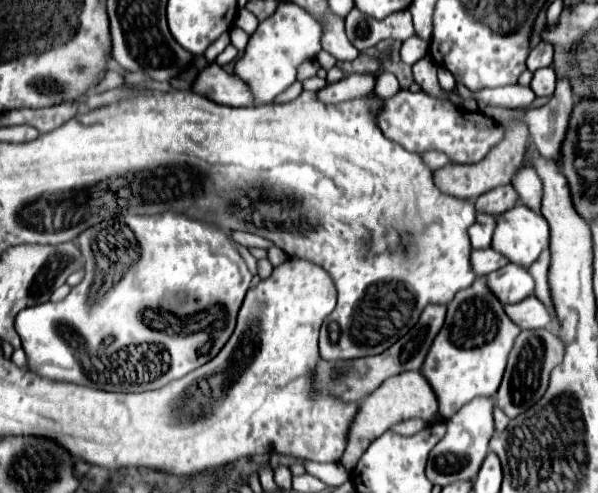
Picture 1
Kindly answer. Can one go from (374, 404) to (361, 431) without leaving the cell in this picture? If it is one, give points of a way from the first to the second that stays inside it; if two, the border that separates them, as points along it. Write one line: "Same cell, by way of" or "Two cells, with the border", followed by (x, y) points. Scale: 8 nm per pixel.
Same cell, by way of (371, 418)

